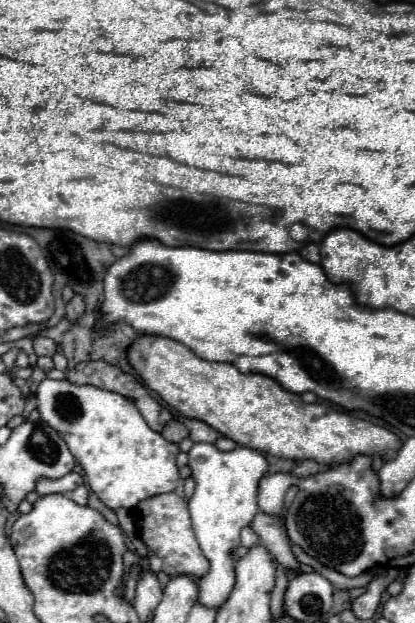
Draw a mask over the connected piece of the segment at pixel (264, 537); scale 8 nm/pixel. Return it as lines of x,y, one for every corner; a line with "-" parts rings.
259,511
253,517
253,521
249,523
249,527
259,535
259,543
263,543
263,547
267,547
269,553
273,557
277,557
277,561
283,567
287,567
287,569
299,567
299,561
291,553
291,543
289,543
287,531
283,527
283,521
279,517

